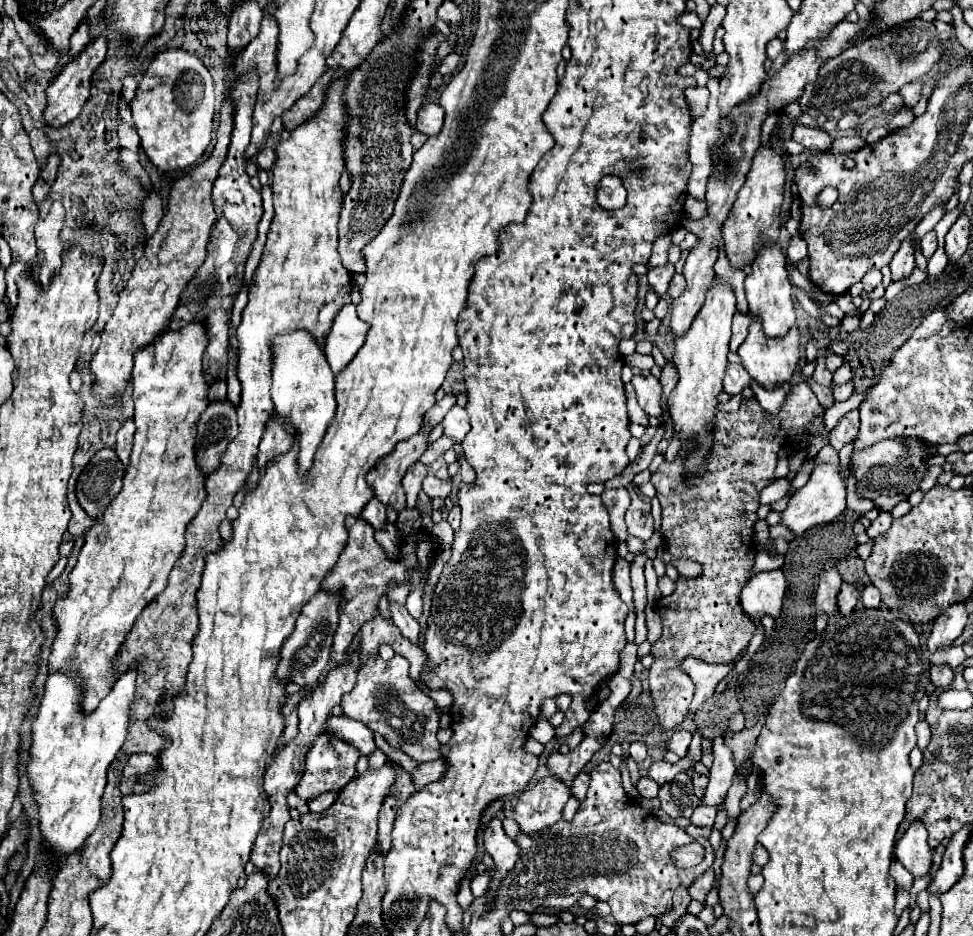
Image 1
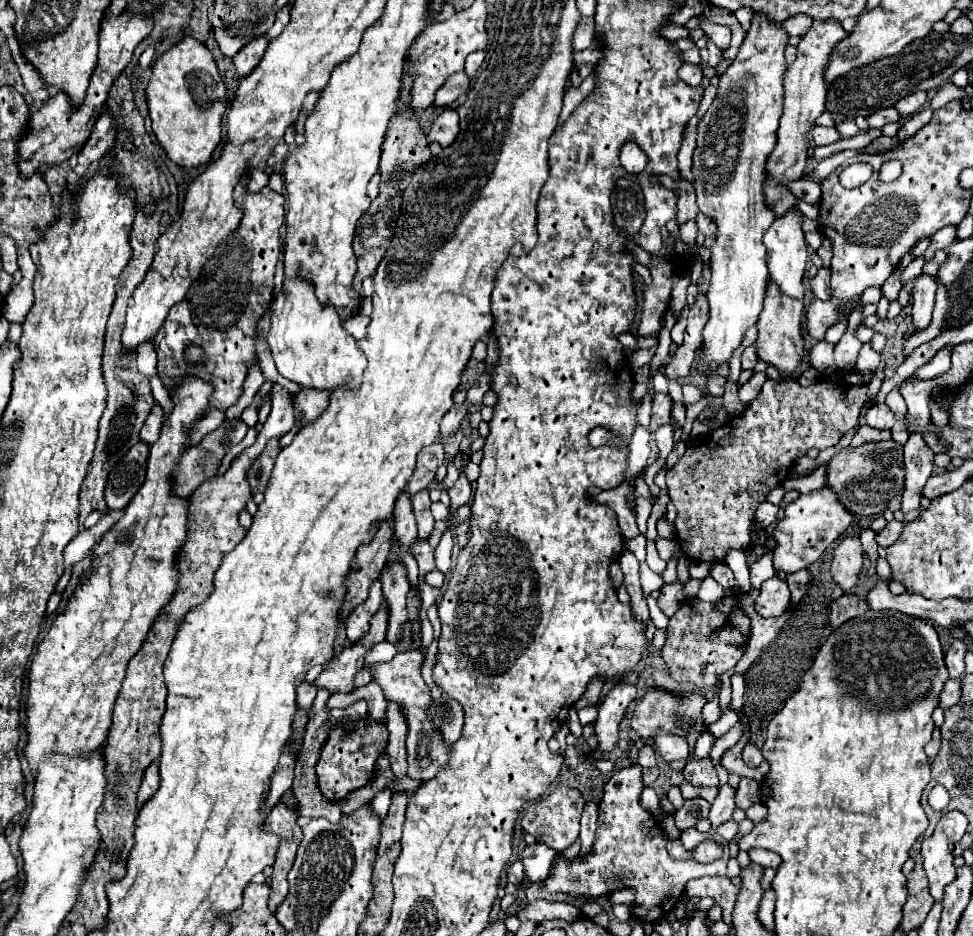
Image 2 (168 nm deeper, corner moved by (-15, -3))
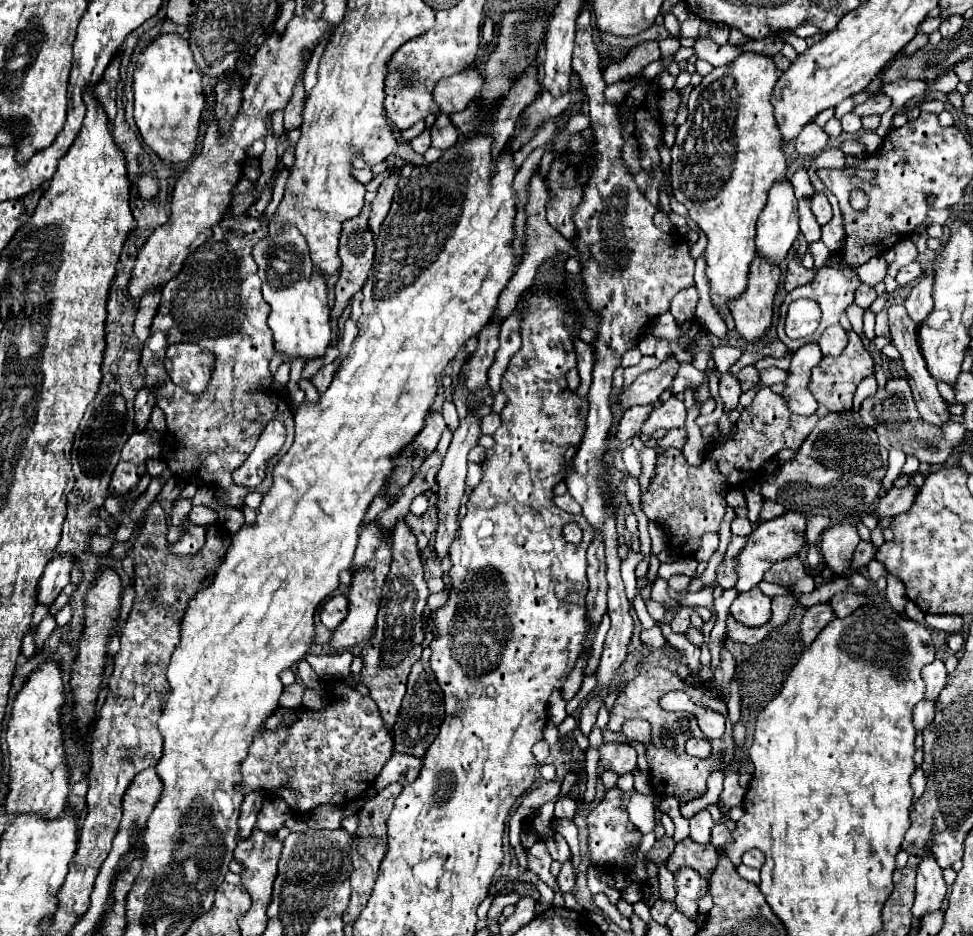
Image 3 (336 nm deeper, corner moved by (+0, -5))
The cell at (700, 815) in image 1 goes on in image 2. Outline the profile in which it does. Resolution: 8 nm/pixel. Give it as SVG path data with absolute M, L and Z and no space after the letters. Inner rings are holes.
M729 819L727 823L721 823L717 829L715 829L723 839L727 839L727 841L731 841L735 835L737 835L737 823L733 821L733 819Z

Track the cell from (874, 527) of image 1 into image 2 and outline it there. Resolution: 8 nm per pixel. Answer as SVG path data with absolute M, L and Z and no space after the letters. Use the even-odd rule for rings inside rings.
M889 521L887 523L887 527L877 535L877 543L881 545L881 547L889 547L891 543L895 543L897 541L897 537L901 535L901 531L903 531L903 523L899 523L899 521Z

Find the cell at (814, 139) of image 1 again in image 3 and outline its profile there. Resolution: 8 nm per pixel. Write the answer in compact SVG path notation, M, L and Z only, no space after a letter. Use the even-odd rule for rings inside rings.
M808 123L796 137L796 151L800 155L818 155L826 149L826 143L828 143L826 131L816 123Z

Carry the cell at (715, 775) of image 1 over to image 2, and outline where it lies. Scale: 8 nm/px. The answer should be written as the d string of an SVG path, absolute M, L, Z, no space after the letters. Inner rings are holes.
M725 783L719 787L719 795L715 797L711 811L709 811L709 821L711 821L713 829L717 825L721 825L723 821L731 819L733 811L735 811L735 789L729 783Z

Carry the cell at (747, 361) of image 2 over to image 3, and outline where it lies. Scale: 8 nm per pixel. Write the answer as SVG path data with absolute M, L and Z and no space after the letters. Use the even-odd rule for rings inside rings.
M724 373L720 377L720 399L724 403L724 413L730 413L738 405L738 399L740 399L740 383L730 373Z

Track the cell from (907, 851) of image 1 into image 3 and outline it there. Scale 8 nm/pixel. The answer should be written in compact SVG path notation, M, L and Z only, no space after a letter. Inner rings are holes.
M924 857L918 865L916 877L916 899L912 905L912 915L922 919L926 913L938 911L944 903L948 887L942 879L942 869L934 861L934 857Z

